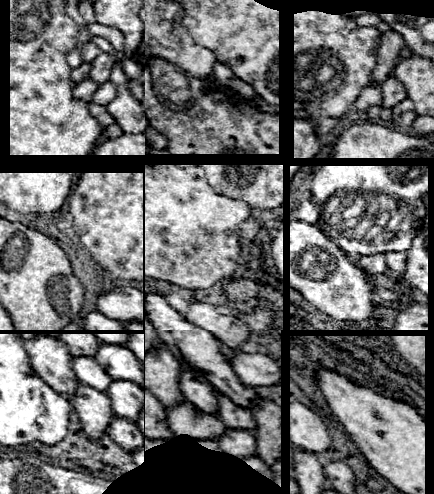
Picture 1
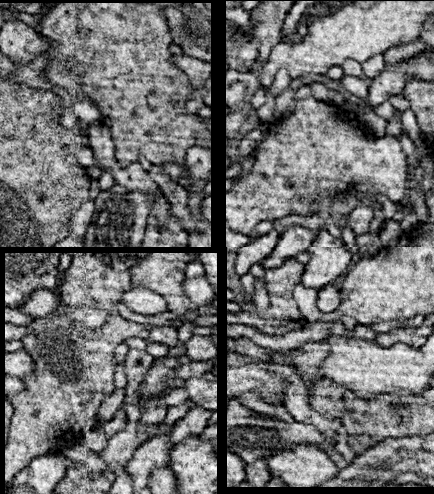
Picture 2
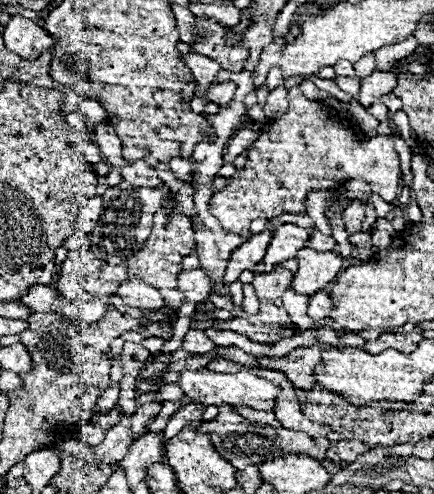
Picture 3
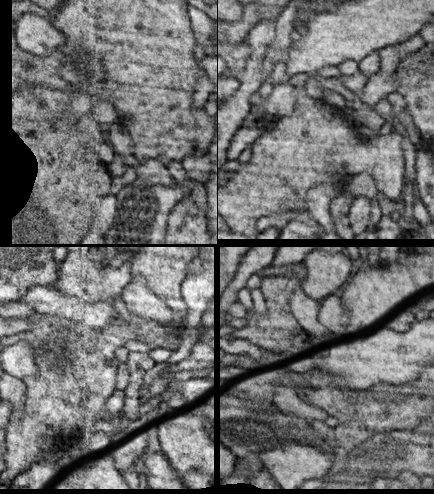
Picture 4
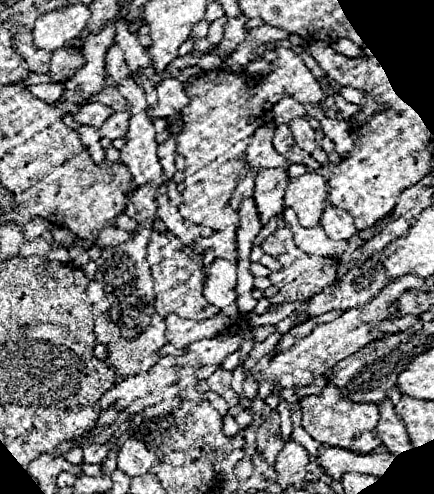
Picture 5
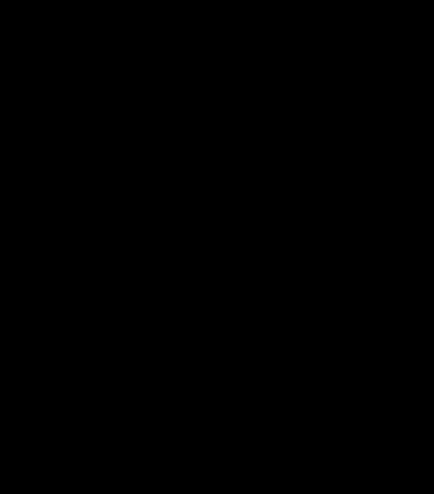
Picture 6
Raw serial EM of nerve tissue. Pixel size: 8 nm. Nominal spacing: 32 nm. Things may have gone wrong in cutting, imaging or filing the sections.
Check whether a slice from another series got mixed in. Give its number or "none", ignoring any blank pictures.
1

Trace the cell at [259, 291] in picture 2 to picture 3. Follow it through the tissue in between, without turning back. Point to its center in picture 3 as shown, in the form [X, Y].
[251, 302]

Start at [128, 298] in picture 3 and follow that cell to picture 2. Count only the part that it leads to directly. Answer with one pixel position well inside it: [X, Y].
[146, 303]

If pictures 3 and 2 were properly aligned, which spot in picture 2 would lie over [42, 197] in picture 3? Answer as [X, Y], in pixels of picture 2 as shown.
[35, 199]

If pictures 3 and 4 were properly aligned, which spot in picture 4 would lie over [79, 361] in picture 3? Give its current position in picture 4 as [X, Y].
[82, 366]

